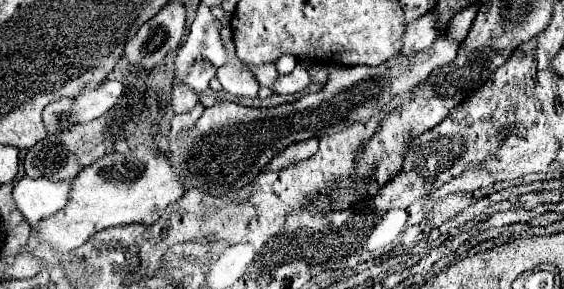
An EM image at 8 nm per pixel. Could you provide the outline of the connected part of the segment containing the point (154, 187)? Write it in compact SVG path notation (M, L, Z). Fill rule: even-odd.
M135 147L125 155L111 153L85 167L73 181L69 203L63 211L43 219L37 229L37 241L47 243L59 251L73 251L95 233L119 225L153 225L165 207L183 197L185 185L175 171L171 159L155 147ZM103 215L103 221L99 221Z

